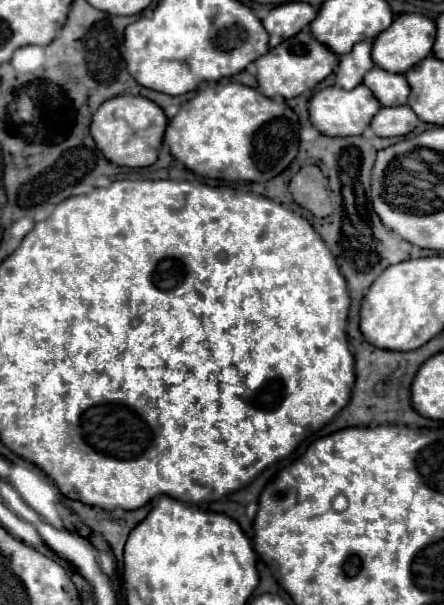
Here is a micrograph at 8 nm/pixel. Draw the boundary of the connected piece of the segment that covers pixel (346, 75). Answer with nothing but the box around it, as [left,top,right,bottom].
[335,42,373,90]

